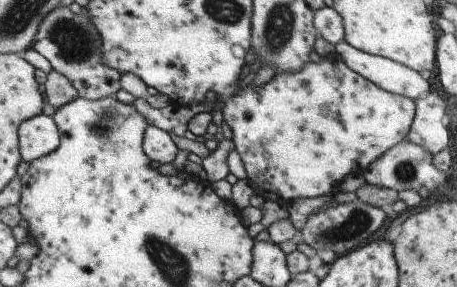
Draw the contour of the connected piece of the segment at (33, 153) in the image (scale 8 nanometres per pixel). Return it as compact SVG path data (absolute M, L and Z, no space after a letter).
M40 114L24 121L18 129L21 161L31 162L54 151L61 140L61 133L52 117Z

